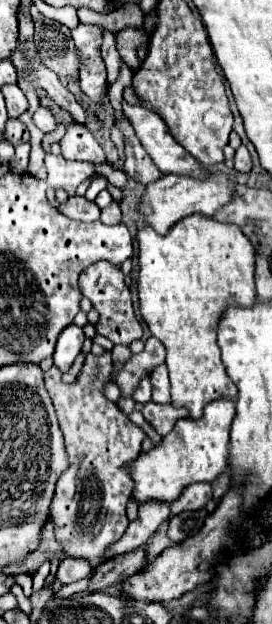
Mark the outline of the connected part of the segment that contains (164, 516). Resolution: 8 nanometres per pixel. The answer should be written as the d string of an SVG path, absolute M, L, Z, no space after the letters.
M156 500L140 502L138 518L134 522L130 522L124 536L106 550L106 556L124 554L138 546L144 546L150 540L150 536L158 530L158 526L164 520L168 520L170 516L172 516L172 512L170 512L168 502L156 502Z

